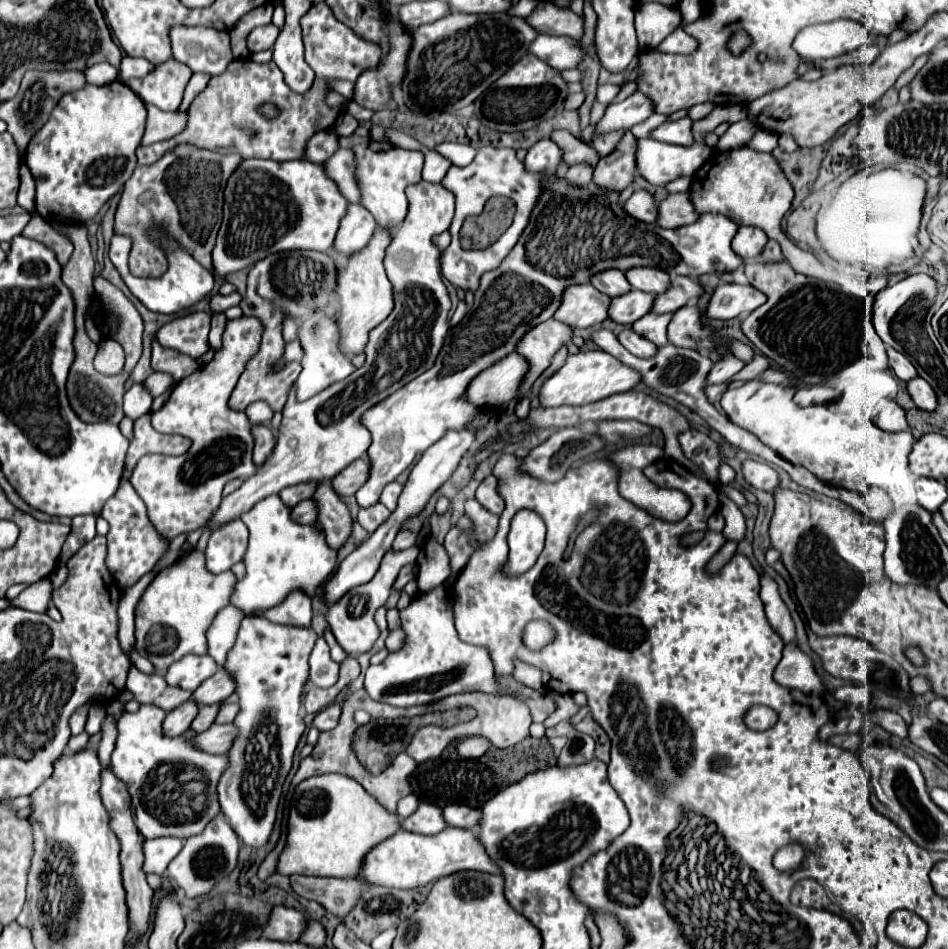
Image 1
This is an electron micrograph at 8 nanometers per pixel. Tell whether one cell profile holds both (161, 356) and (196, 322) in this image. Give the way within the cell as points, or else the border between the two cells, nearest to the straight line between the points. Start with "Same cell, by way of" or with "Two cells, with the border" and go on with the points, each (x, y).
Two cells, with the border (155, 338), (160, 345), (175, 349), (180, 353), (189, 355), (192, 359), (198, 360)

